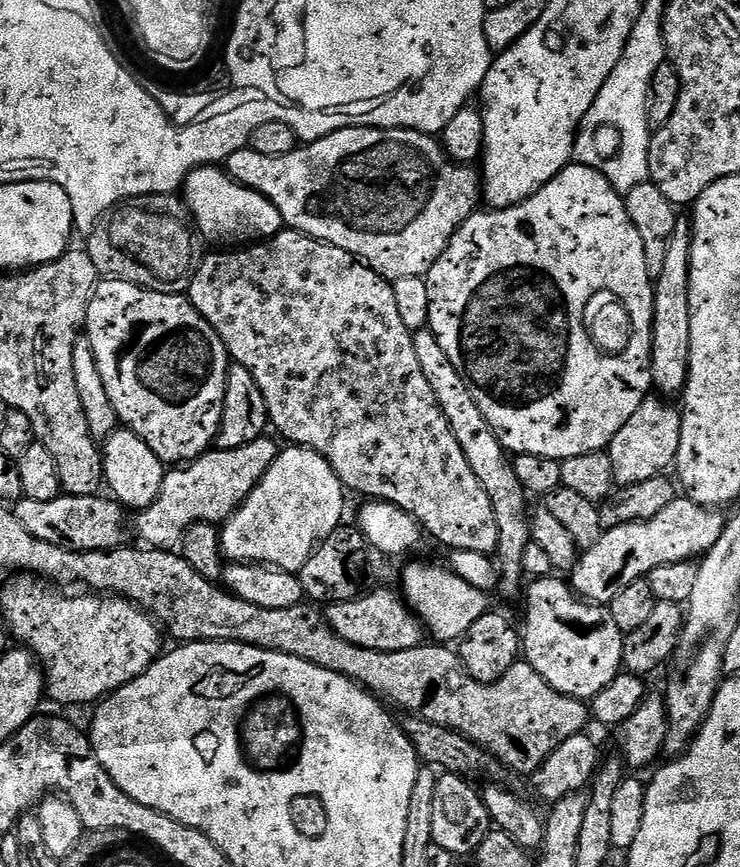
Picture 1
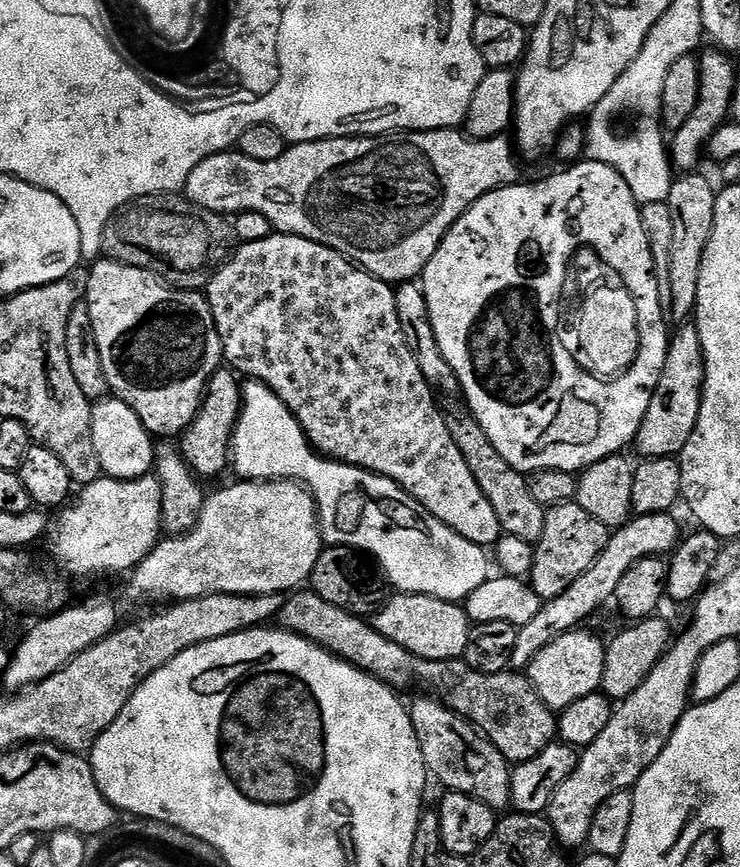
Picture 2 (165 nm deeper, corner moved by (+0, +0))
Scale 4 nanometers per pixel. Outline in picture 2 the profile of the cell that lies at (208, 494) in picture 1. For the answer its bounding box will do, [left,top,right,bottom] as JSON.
[47,475,162,576]

